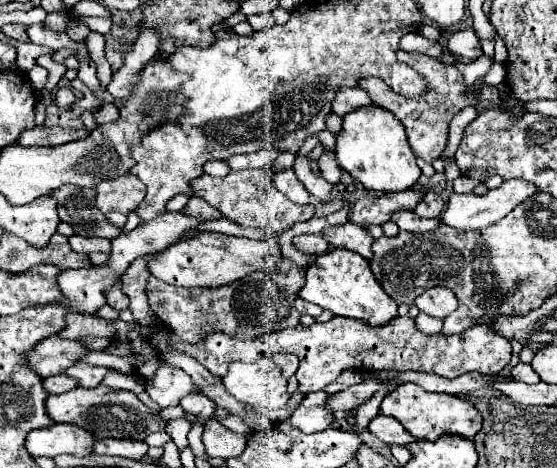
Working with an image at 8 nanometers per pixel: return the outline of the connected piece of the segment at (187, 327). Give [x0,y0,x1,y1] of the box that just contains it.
[147,258,305,344]

